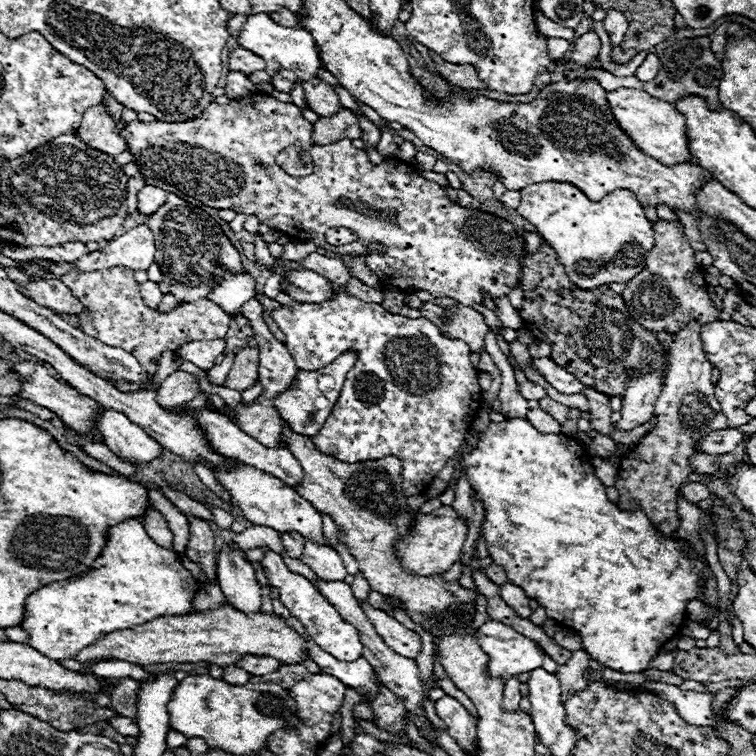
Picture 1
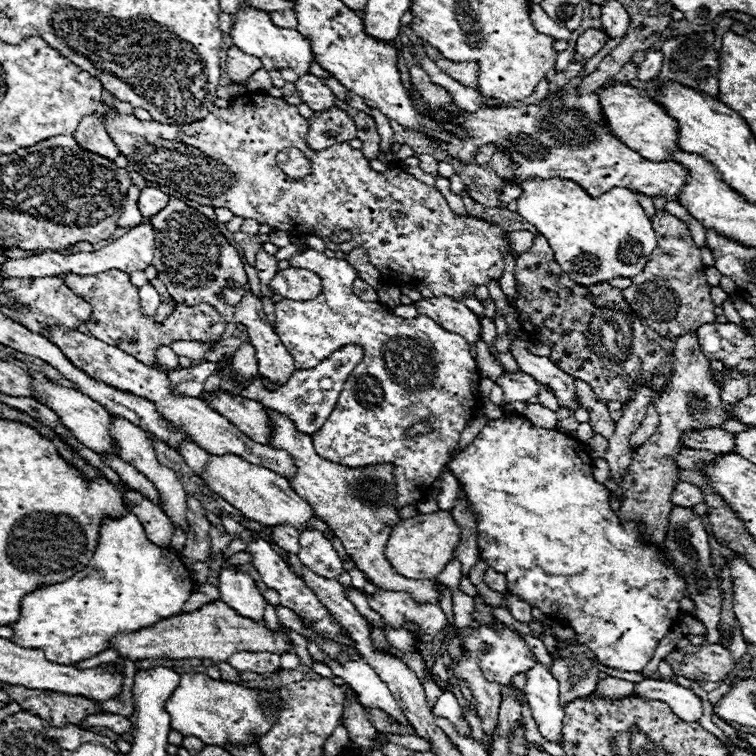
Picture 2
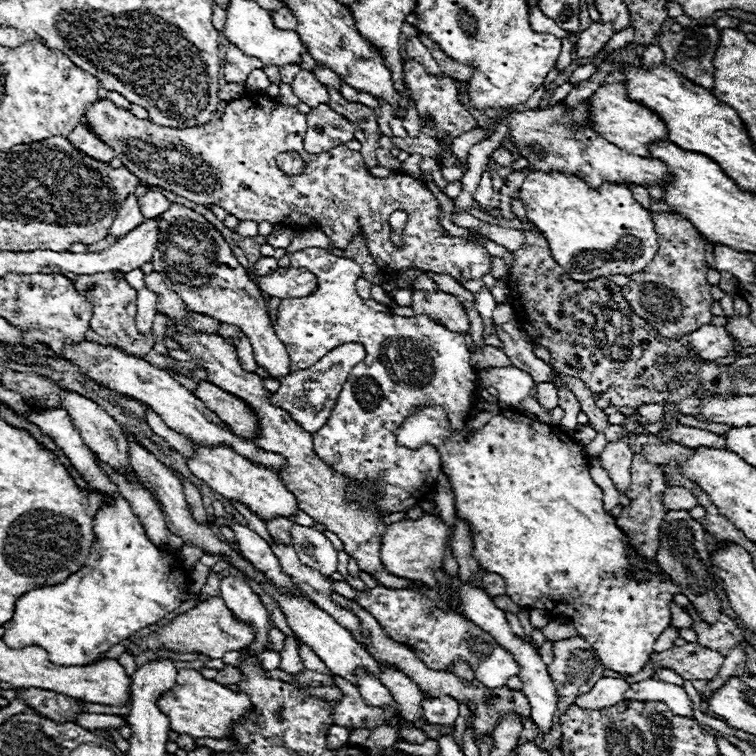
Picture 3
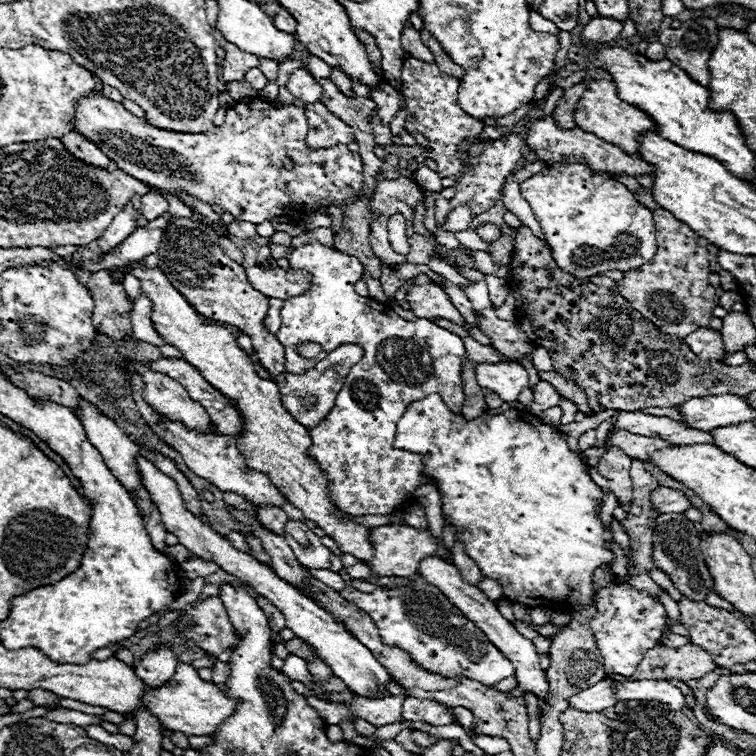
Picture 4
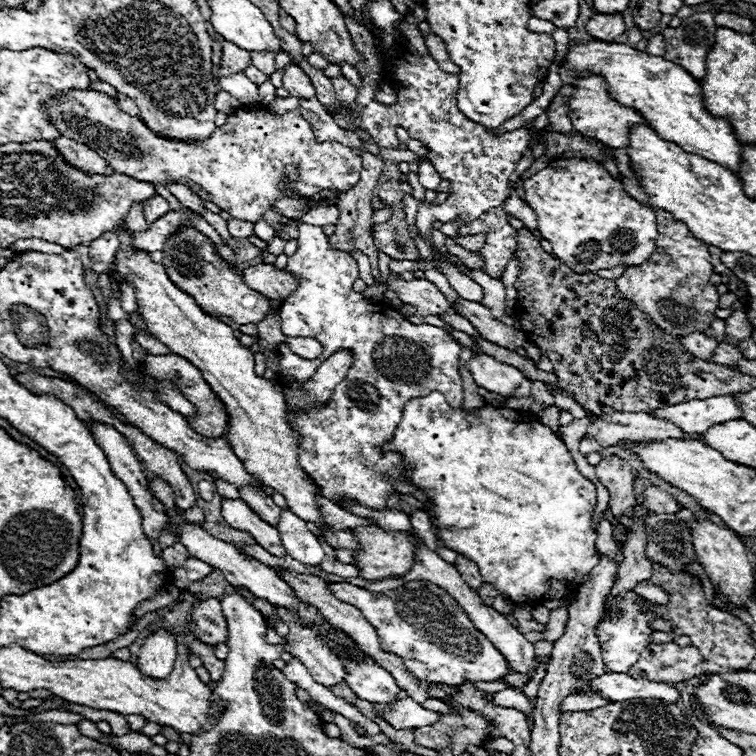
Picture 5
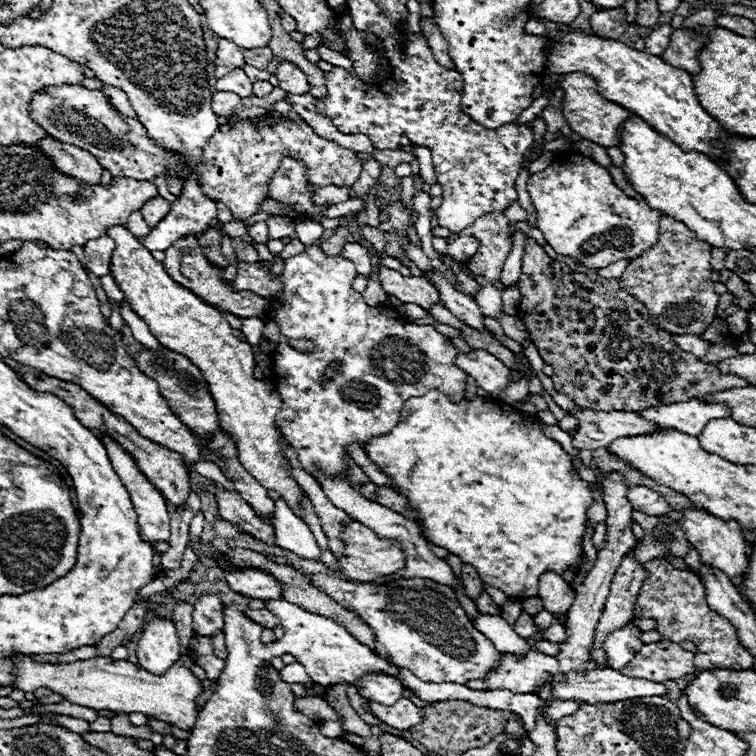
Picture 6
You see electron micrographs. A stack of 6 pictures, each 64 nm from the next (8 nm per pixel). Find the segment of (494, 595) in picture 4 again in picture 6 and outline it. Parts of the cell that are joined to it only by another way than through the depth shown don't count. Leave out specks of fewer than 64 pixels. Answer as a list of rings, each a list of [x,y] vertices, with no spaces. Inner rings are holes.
[[[484,590],[480,596],[478,596],[476,606],[478,606],[478,610],[480,610],[480,612],[484,612],[484,614],[498,614],[498,612],[500,612],[500,610],[494,606],[492,598],[486,594],[486,590]]]

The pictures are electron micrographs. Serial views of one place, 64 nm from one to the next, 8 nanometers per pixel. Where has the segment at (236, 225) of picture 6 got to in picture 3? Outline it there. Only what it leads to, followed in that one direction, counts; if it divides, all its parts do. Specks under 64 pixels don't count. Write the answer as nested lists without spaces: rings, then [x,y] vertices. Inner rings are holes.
[[[242,220],[242,224],[234,232],[244,237],[258,236],[258,222],[254,222],[254,220]]]

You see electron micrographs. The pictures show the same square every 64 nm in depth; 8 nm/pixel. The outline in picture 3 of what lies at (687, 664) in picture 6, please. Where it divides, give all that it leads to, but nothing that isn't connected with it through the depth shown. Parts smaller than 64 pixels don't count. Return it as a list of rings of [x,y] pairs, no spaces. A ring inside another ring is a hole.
[[[688,642],[686,646],[680,646],[680,648],[670,648],[670,650],[666,650],[666,652],[662,652],[662,654],[652,654],[652,658],[650,658],[650,664],[654,664],[656,666],[656,672],[660,670],[660,668],[670,668],[670,670],[674,670],[678,676],[682,676],[684,680],[712,680],[716,674],[718,674],[718,670],[722,668],[722,664],[724,664],[724,656],[718,652],[718,650],[710,650],[710,648],[704,648],[704,646],[700,646],[700,644],[692,644],[692,642]]]

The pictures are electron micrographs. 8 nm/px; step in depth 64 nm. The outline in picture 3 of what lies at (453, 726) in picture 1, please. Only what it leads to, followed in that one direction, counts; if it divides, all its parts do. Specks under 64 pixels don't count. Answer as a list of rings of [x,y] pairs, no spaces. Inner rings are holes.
[[[442,696],[430,702],[432,706],[426,708],[426,716],[432,724],[444,724],[454,722],[458,718],[458,702],[452,696]]]

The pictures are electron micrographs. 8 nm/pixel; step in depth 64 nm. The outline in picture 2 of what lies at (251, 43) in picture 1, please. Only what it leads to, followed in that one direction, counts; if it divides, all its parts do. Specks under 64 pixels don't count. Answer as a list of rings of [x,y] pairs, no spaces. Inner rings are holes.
[[[248,8],[242,10],[238,14],[234,14],[236,24],[232,30],[232,40],[234,44],[244,50],[246,54],[252,54],[256,58],[262,60],[264,70],[280,70],[280,68],[294,68],[298,76],[304,76],[304,72],[310,72],[310,66],[314,62],[314,54],[312,54],[312,46],[310,40],[306,36],[302,36],[298,30],[288,30],[288,28],[280,28],[276,26],[270,16],[266,12]]]

